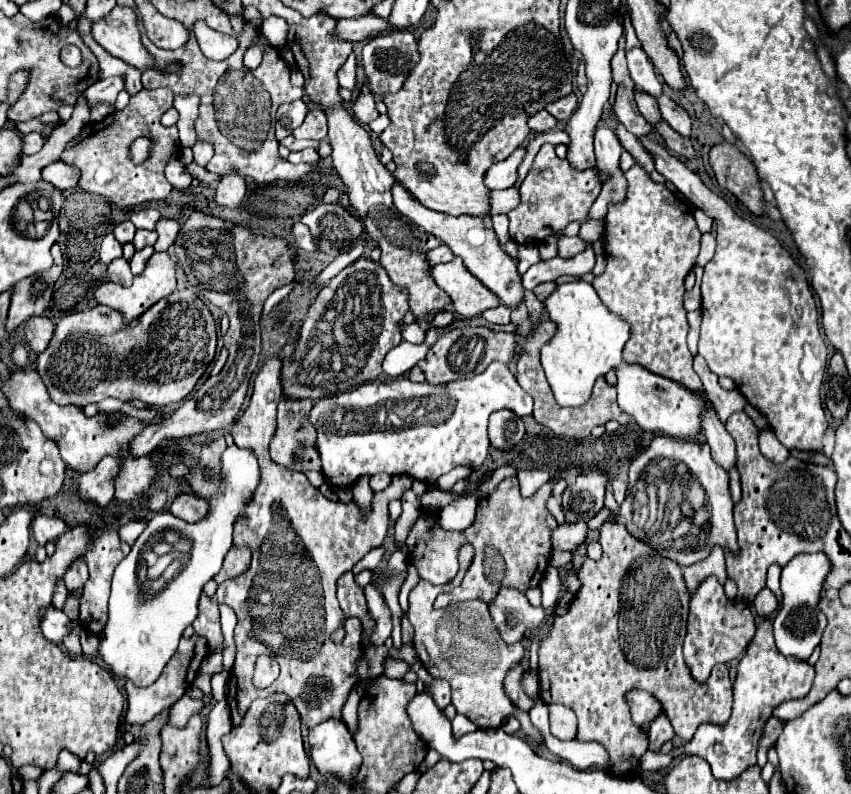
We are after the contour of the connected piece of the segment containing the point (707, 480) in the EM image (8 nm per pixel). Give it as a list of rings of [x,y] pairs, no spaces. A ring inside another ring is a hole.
[[[657,435],[652,441],[645,445],[645,450],[639,453],[637,457],[632,459],[628,472],[628,496],[625,497],[624,503],[620,505],[620,517],[626,521],[628,531],[648,543],[656,553],[676,561],[680,567],[688,567],[694,565],[698,561],[704,561],[710,551],[714,549],[714,545],[720,545],[722,549],[728,549],[732,555],[740,553],[740,547],[736,543],[736,527],[734,527],[734,517],[732,517],[732,499],[730,499],[730,491],[728,491],[728,473],[724,473],[724,469],[720,469],[710,455],[710,449],[706,443],[692,443],[692,441],[682,441],[682,439],[672,439],[663,435]],[[660,459],[671,459],[684,463],[690,473],[698,479],[698,483],[704,487],[706,491],[706,509],[702,509],[704,521],[680,521],[680,523],[668,523],[668,521],[660,521],[658,525],[648,525],[648,527],[640,527],[634,517],[632,511],[632,489],[636,485],[646,466]]]

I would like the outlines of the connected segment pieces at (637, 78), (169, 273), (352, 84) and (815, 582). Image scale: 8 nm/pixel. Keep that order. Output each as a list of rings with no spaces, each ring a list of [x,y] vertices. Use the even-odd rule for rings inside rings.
[[[642,47],[632,49],[630,53],[626,53],[626,59],[628,59],[628,69],[630,69],[630,77],[632,77],[634,85],[652,97],[660,97],[662,83],[658,81],[654,65],[650,63],[644,49]]]
[[[166,251],[154,253],[148,261],[148,267],[134,277],[134,283],[130,287],[122,287],[116,283],[102,283],[94,295],[94,299],[98,303],[104,303],[116,311],[120,311],[124,317],[140,317],[140,313],[144,313],[144,309],[152,307],[158,299],[168,297],[172,291],[176,291],[176,263],[170,259],[170,255]]]
[[[350,55],[348,61],[340,67],[340,73],[338,73],[338,79],[340,79],[340,85],[348,91],[356,91],[358,89],[358,81],[356,81],[356,57]]]
[[[800,553],[786,567],[782,567],[782,605],[774,619],[774,639],[776,647],[784,657],[794,657],[796,661],[808,661],[814,647],[820,645],[822,633],[828,625],[826,615],[818,609],[824,593],[824,581],[832,571],[832,563],[826,553]]]

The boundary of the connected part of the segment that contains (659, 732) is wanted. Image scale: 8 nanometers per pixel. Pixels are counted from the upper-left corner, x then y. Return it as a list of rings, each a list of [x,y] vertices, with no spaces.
[[[664,713],[660,717],[656,717],[656,721],[652,721],[652,725],[648,729],[648,737],[650,737],[650,751],[652,753],[660,753],[660,747],[666,741],[672,741],[674,729],[672,729],[672,725]]]

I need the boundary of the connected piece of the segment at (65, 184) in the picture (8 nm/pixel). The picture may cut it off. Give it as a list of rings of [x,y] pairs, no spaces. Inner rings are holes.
[[[64,161],[50,163],[48,167],[42,169],[42,179],[52,183],[58,189],[76,187],[78,177],[80,177],[80,171],[76,167],[72,167],[72,165],[68,165],[68,163],[64,163]]]

